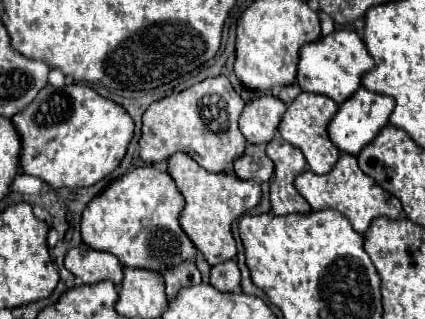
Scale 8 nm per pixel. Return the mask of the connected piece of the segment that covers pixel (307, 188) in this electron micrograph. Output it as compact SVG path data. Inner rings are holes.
M342 154L336 162L336 168L328 174L314 174L312 170L306 170L302 172L300 176L296 176L294 180L294 186L296 190L302 194L302 198L310 204L312 210L338 210L340 214L344 214L352 228L358 232L358 234L364 234L370 226L370 222L378 216L386 216L386 218L398 218L400 212L402 212L402 204L396 196L388 194L382 186L378 186L374 182L374 178L366 176L360 168L358 168L358 162L352 154Z

